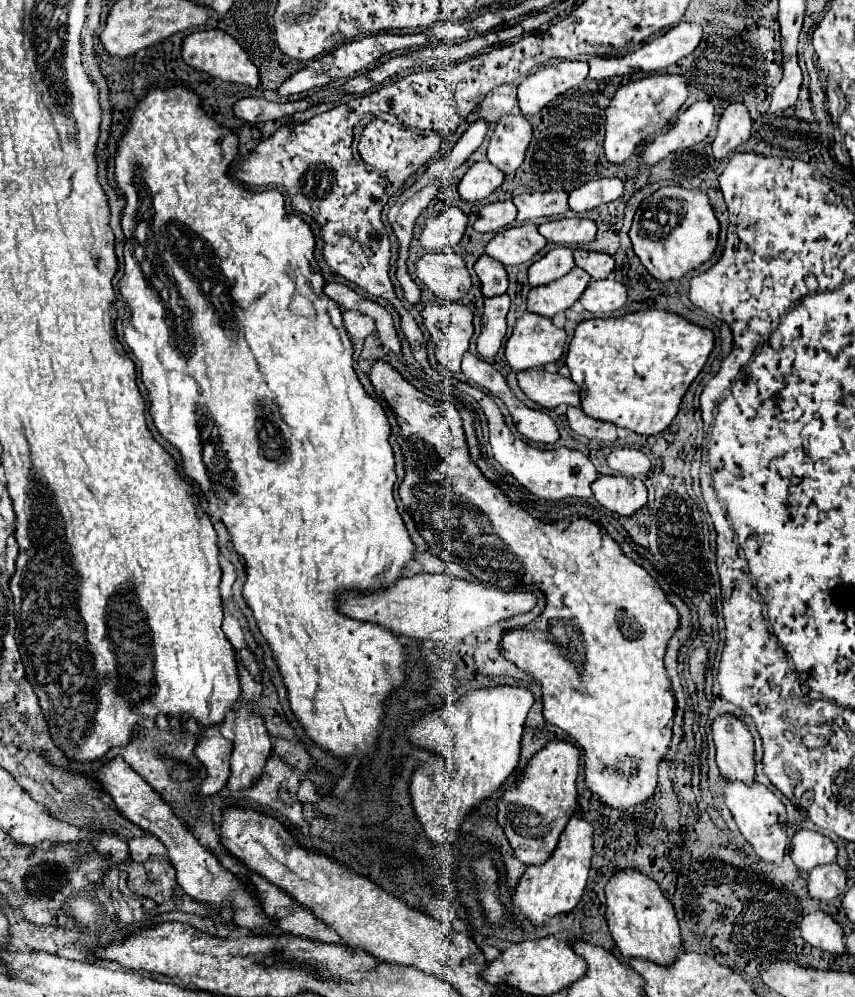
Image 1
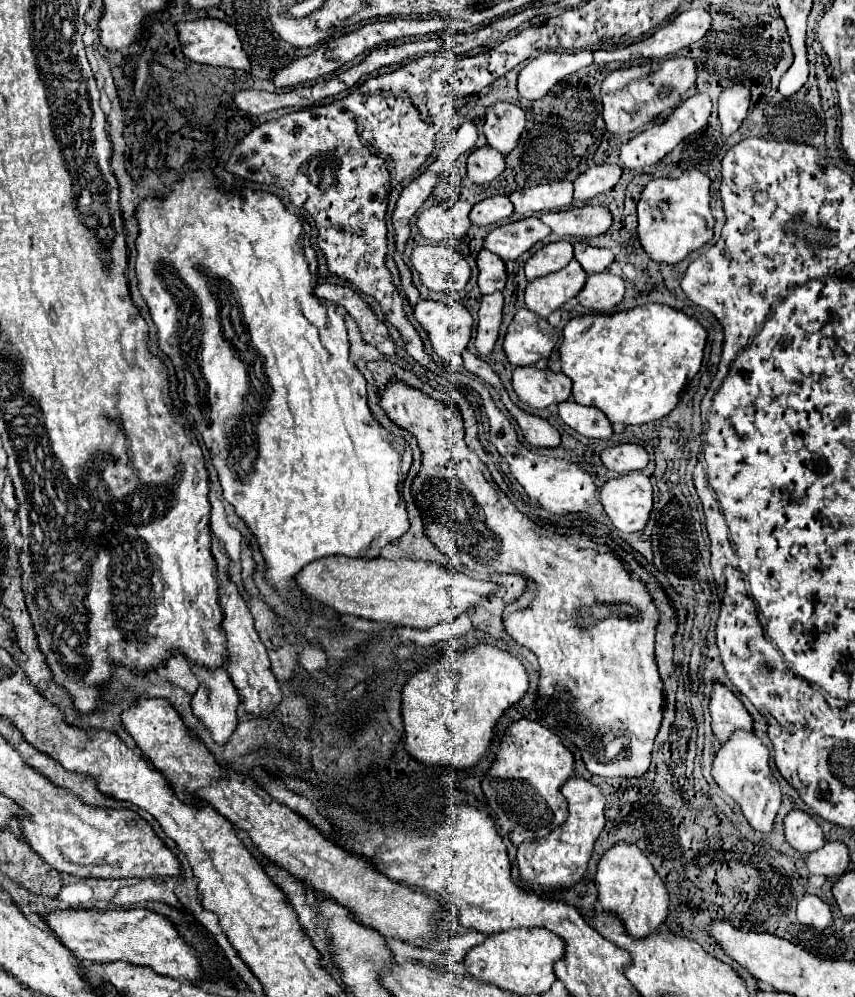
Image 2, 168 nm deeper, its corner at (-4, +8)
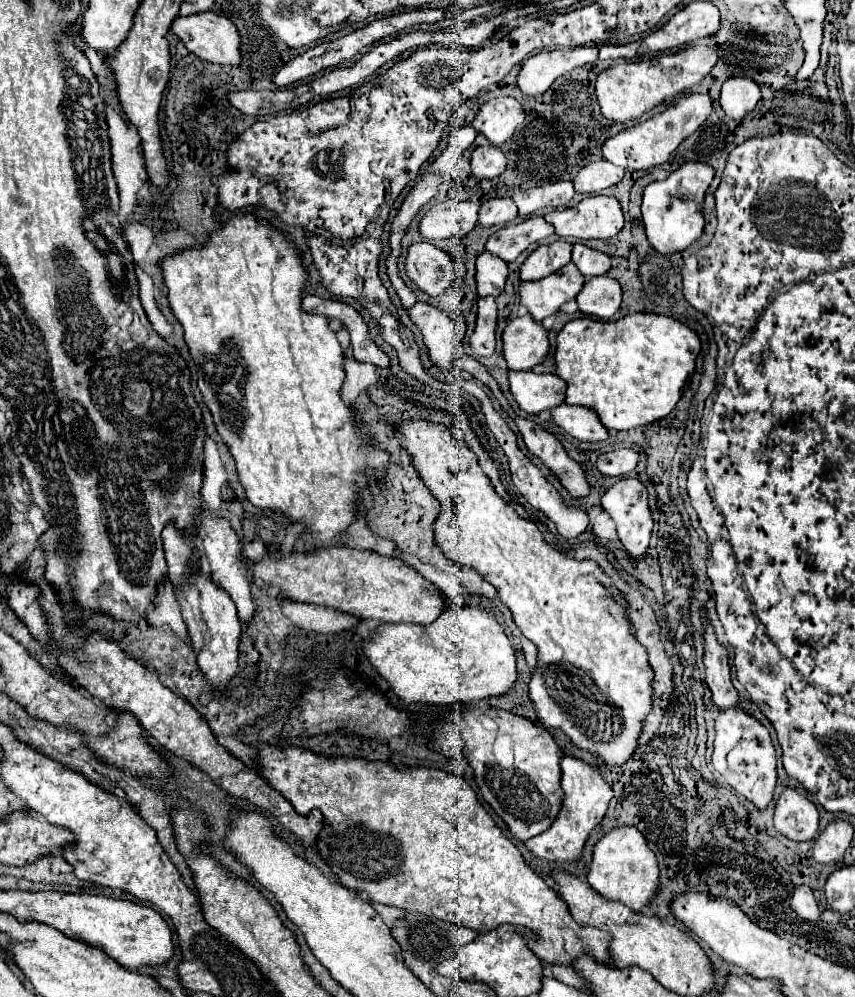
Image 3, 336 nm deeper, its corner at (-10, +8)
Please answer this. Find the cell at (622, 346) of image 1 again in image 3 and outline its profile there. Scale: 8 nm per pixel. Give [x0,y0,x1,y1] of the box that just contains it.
[555,312,701,430]

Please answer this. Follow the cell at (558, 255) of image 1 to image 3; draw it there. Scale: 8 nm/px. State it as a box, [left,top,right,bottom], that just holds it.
[519,240,571,282]

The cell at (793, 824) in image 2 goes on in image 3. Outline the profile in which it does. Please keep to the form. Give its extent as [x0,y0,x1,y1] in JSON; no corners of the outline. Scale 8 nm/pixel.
[773,786,819,842]

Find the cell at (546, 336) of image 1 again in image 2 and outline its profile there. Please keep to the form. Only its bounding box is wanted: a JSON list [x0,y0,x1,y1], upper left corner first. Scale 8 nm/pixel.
[503,308,559,366]

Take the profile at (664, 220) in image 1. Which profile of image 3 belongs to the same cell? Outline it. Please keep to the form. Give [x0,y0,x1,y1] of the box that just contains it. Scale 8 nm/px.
[643,162,715,254]

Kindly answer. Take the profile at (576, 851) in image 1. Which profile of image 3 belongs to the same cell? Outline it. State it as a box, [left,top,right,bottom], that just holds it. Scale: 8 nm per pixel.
[527,756,613,862]

